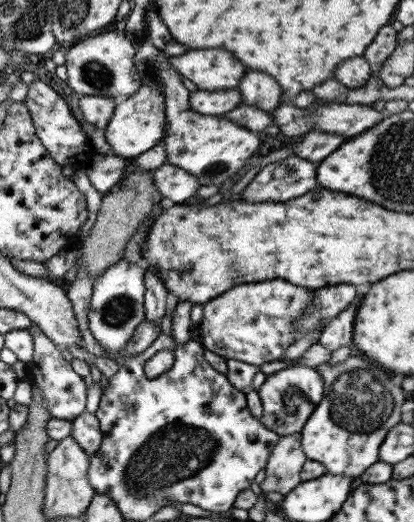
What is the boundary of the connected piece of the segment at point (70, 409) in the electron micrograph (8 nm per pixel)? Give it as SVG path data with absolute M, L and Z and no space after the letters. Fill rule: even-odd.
M32 324L27 330L33 337L33 361L30 366L32 384L42 390L47 408L54 418L73 420L85 411L87 402L87 383L85 379L73 370L71 362L64 360L61 348L36 324Z

